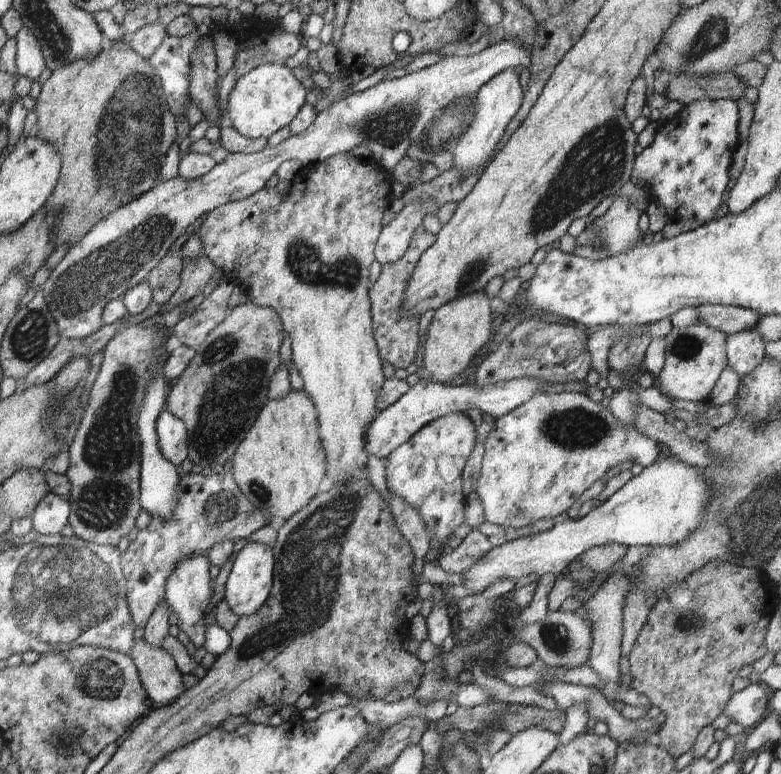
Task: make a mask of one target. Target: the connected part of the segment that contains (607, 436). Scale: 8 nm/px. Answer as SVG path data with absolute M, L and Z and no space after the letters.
M538 393L493 422L493 429L484 443L481 473L475 490L489 526L494 523L518 530L540 518L554 519L566 513L586 489L613 466L633 460L645 469L661 454L660 443L640 434L636 426L624 426L606 402L596 403L583 393Z

